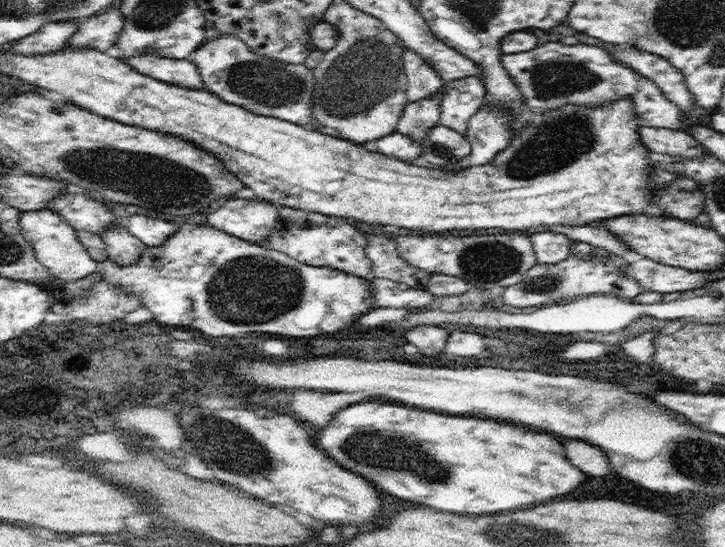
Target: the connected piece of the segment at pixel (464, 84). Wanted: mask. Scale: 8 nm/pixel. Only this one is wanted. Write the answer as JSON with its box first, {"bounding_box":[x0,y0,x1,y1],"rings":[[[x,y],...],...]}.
{"bounding_box":[439,76,486,135],"rings":[[[468,76],[446,81],[439,124],[465,135],[470,118],[485,104],[486,87],[482,79]]]}

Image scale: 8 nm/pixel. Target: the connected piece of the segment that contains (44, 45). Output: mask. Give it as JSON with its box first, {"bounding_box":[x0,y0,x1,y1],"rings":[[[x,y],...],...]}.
{"bounding_box":[10,21,79,55],"rings":[[[79,21],[53,22],[41,26],[34,34],[10,43],[10,47],[19,55],[35,55],[56,52],[67,46],[67,42],[76,32]]]}

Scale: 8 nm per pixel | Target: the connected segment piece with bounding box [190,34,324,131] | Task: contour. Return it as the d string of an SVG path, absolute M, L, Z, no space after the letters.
M223 34L205 41L191 54L190 59L197 66L208 91L224 102L259 115L270 115L323 131L324 126L319 126L312 116L316 80L313 71L305 63L286 64L256 54L239 36L233 34Z

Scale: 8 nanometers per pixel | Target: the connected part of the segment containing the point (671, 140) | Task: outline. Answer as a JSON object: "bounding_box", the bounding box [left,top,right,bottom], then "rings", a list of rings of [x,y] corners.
{"bounding_box":[639,123,705,158],"rings":[[[644,123],[639,125],[643,145],[652,152],[662,152],[671,156],[695,158],[705,154],[705,147],[690,132],[680,129],[656,128]]]}

